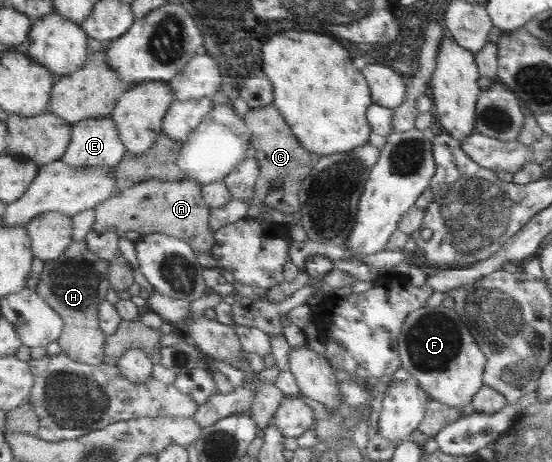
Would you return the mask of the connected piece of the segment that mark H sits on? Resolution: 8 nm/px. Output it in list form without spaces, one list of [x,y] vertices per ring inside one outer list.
[[[73,241],[68,246],[62,257],[44,263],[43,270],[39,276],[35,291],[38,292],[65,321],[64,331],[58,341],[62,351],[72,359],[88,365],[98,365],[106,361],[105,348],[107,335],[99,324],[99,305],[105,300],[105,291],[110,291],[112,284],[109,284],[110,262],[96,255],[85,241]]]

